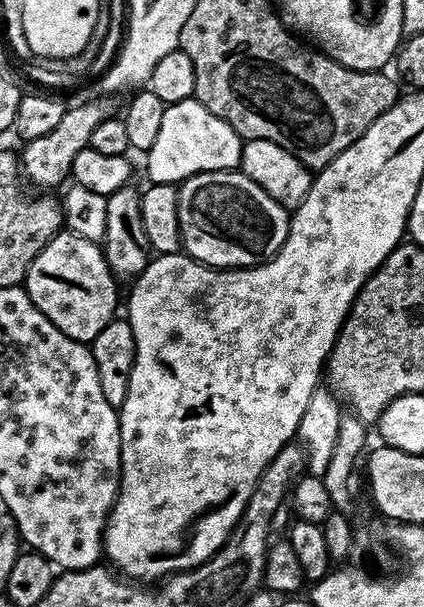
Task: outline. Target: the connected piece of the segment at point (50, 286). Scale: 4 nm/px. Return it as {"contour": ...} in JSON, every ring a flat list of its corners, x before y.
{"contour":[[71,232,56,234,50,240,50,244,46,244,46,248,42,248,38,256,34,256,22,285,28,291,30,300,42,312,42,316,46,316,46,320,50,320,54,328,58,328,76,342,91,344,94,336,98,336,98,332,102,332,102,328,106,328,106,324,111,322,117,313,116,286,118,282,112,277,112,270,104,258,103,249,97,243]]}

